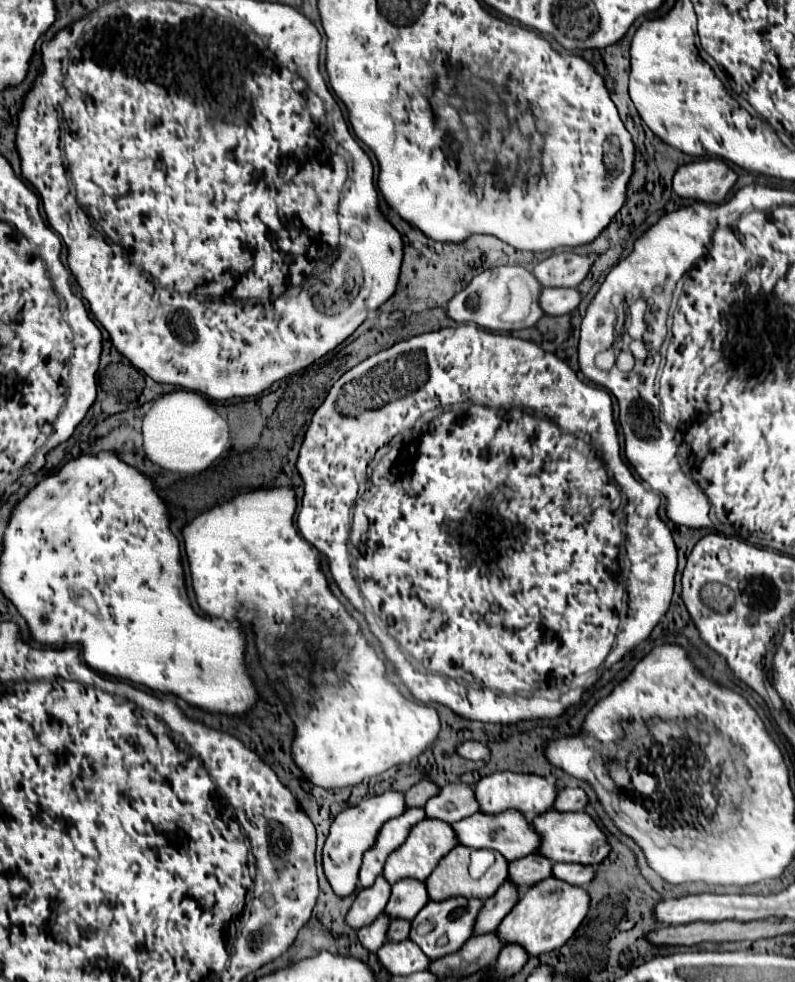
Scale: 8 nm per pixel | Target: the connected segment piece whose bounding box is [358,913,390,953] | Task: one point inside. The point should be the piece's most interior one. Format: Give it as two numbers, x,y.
371,937

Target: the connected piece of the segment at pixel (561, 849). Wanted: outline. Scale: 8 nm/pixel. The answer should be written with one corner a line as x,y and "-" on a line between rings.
544,811
536,815
530,825
538,831
540,845
538,855
550,859
552,863
580,863
580,865
598,865
610,851
608,839
602,829
586,815
586,813
558,813
558,811

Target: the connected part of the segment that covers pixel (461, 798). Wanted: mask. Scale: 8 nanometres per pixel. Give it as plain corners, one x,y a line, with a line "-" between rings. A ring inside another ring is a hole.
446,785
438,795
430,797
424,805
426,819
442,819
444,823
456,823
478,811
474,791
470,785

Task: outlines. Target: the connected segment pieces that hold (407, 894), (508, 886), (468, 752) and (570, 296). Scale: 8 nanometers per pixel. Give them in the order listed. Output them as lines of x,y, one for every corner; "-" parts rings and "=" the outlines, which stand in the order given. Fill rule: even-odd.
402,879
392,885
392,895
390,901
384,909
384,913
390,919
414,919
418,911
428,903
428,893
426,885
422,881
414,879
=
506,881
490,899
484,901
482,911
478,913
476,925
474,925
474,935
486,935
486,931
496,931
500,921
506,917
506,913
514,907
514,903
520,897
520,891
516,891
510,881
=
466,741
466,743
460,743
456,753
464,759
470,759
470,761
486,761
490,757
490,751
484,743
480,741
=
554,287
554,289
542,289
538,295
538,305
546,315
566,315
574,311
580,303
580,293
576,289
564,289
564,287

